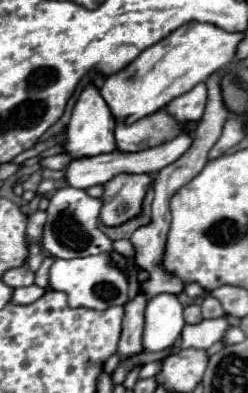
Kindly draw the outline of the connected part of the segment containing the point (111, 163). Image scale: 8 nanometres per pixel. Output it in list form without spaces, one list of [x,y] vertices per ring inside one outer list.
[[[180,135],[180,137],[172,139],[170,143],[164,143],[160,147],[152,147],[152,149],[144,149],[138,153],[112,151],[112,153],[100,153],[100,155],[92,155],[92,157],[78,157],[78,159],[72,159],[70,165],[66,167],[64,179],[68,185],[72,185],[76,189],[88,189],[92,185],[104,185],[118,173],[158,173],[162,167],[174,163],[190,147],[190,143],[192,143],[192,135]]]

